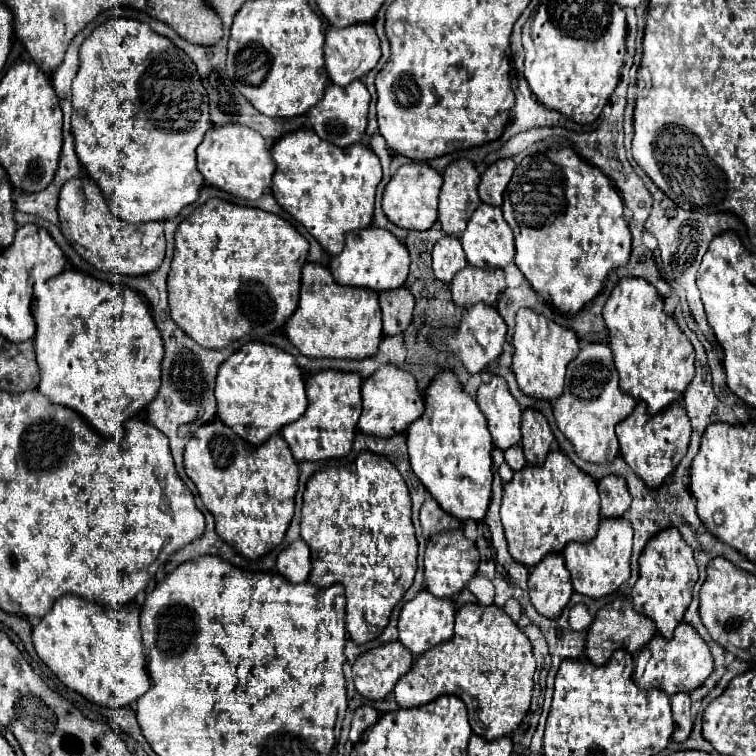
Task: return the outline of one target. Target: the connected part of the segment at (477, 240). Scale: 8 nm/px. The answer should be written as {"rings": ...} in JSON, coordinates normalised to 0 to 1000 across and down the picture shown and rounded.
{"rings":[[[638,269],[619,292],[611,311],[616,343],[627,353],[667,356],[680,348],[677,303],[667,295],[661,274]]]}

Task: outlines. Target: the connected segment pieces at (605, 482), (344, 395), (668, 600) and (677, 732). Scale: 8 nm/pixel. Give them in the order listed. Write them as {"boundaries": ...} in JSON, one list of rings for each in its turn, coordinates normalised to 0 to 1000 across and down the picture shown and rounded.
{"boundaries":[[[[802,628],[796,636],[791,636],[791,649],[796,657],[796,684],[823,684],[833,673],[833,652],[825,631]]],[[[444,488],[421,491],[405,501],[407,541],[394,557],[373,567],[373,578],[381,583],[392,610],[426,610],[463,599],[468,567],[479,544],[476,507],[479,499],[474,493],[455,493]]],[[[886,697],[873,702],[873,708],[862,710],[849,734],[847,734],[847,763],[836,776],[833,792],[841,803],[841,811],[860,816],[868,824],[868,832],[881,845],[889,845],[894,827],[902,821],[905,808],[915,795],[915,776],[923,769],[923,753],[918,745],[915,726],[905,718],[902,708]]],[[[894,917],[886,922],[889,930],[889,946],[892,946],[892,980],[907,980],[915,967],[915,943],[913,943],[913,922],[910,917]]]]}

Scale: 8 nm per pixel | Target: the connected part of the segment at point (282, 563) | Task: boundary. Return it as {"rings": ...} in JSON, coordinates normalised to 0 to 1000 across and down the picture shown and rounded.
{"rings":[[[399,713],[384,718],[368,734],[365,753],[384,771],[407,769],[407,761],[410,761],[410,726],[407,726],[407,721]]]}

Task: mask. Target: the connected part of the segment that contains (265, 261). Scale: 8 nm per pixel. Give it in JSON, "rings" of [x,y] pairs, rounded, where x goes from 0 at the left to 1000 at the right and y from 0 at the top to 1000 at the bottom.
{"rings":[[[283,261],[235,298],[230,319],[230,340],[222,361],[225,417],[262,456],[294,462],[304,451],[336,438],[347,438],[347,443],[360,440],[370,435],[394,406],[397,358],[407,343],[407,319],[373,287]]]}

